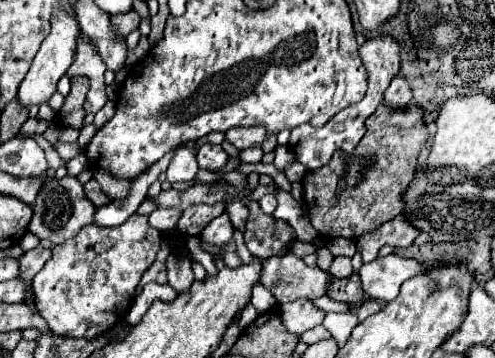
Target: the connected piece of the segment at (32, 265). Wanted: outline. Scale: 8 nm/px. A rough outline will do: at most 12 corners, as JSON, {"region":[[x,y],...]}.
{"region":[[35,247],[19,257],[19,279],[27,281],[25,305],[35,309],[31,281],[51,249]]}

